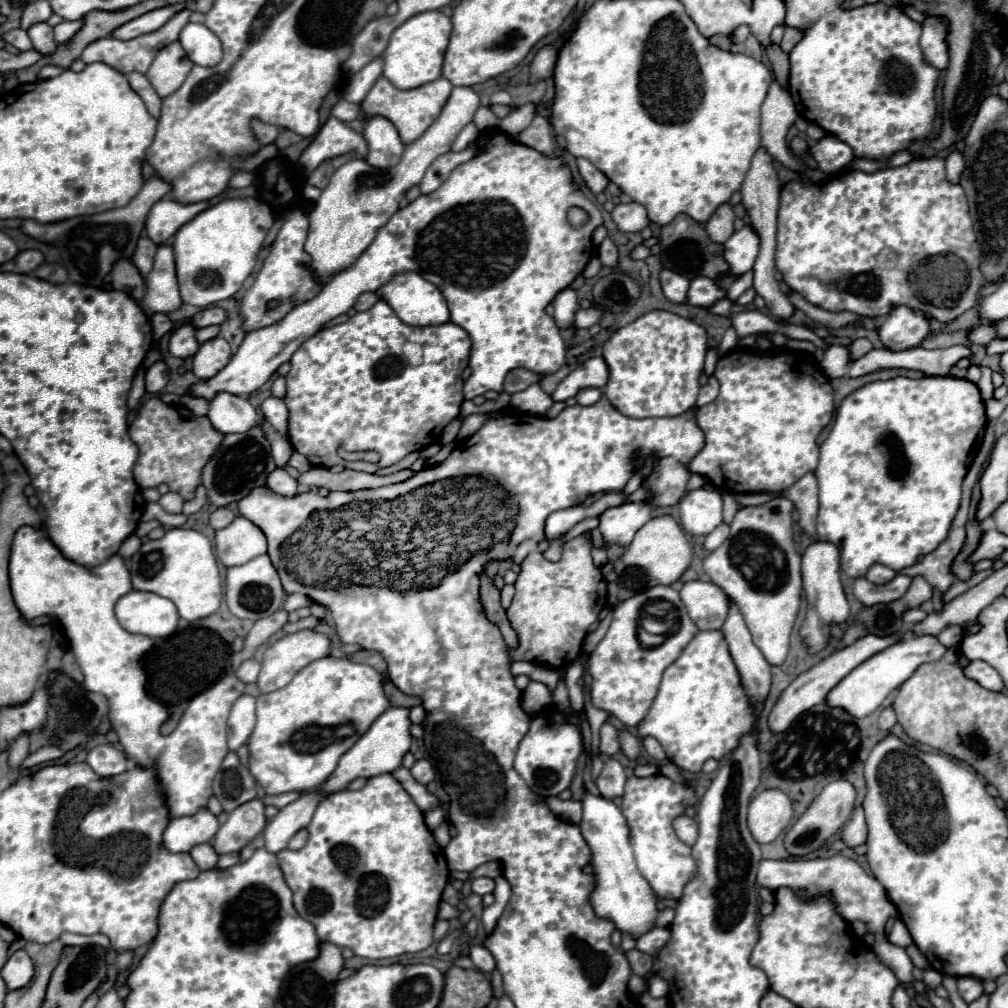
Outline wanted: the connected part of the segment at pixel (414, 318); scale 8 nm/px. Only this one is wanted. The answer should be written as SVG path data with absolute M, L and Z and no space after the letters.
M418 273L396 275L394 279L390 279L390 283L386 283L386 287L378 289L378 297L384 299L394 309L398 319L406 325L414 325L414 327L416 325L442 325L450 321L450 311L440 289L432 285L430 281L422 279Z

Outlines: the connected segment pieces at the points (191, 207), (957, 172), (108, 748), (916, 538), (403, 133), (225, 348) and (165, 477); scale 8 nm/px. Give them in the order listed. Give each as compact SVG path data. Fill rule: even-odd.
M164 197L150 209L150 215L146 219L146 235L156 245L164 245L184 223L188 223L192 217L196 217L200 211L208 207L208 201L184 205L172 197Z
M952 151L946 159L946 179L950 183L958 183L962 171L964 171L964 159L958 151Z
M98 745L92 751L88 751L86 763L100 777L114 777L118 773L124 773L128 767L124 753L114 749L112 745Z
M950 375L872 381L842 401L834 427L820 445L820 463L814 475L820 491L816 533L820 541L838 547L840 569L846 575L864 577L874 563L900 571L932 553L948 537L960 509L962 481L980 449L986 423L980 389L968 379Z
M380 77L374 87L370 89L370 93L366 95L364 99L364 113L366 117L370 115L386 115L394 127L398 129L400 133L400 139L402 143L412 143L416 141L428 127L430 123L440 115L446 99L450 97L450 91L452 91L452 83L444 77L432 81L432 83L426 83L422 87L416 87L416 89L408 89L408 91L402 91L402 89L396 89L386 77Z
M214 337L214 339L202 343L200 349L196 351L192 373L204 381L212 379L218 371L222 371L226 367L230 357L232 357L232 353L230 353L228 341L222 337Z
M150 397L146 403L142 403L128 433L140 449L134 465L136 483L142 489L166 483L170 491L178 493L184 501L194 499L196 487L202 483L202 469L224 439L224 433L216 431L208 417L190 417L186 407L166 405L160 401L160 397Z

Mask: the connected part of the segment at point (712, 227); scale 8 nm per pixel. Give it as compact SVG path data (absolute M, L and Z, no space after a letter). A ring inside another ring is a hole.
M728 203L718 207L718 211L710 217L710 221L706 223L706 231L710 239L714 239L714 243L724 243L734 233L734 211Z

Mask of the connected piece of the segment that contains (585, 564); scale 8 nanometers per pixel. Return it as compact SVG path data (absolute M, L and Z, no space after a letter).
M578 537L578 553L562 553L558 563L550 563L542 553L530 553L516 579L516 595L508 609L508 619L518 631L520 645L512 651L514 661L536 661L550 665L552 669L562 669L570 665L582 653L582 641L588 633L588 627L598 619L598 613L606 607L606 571L594 567L590 555L592 543L586 537Z

